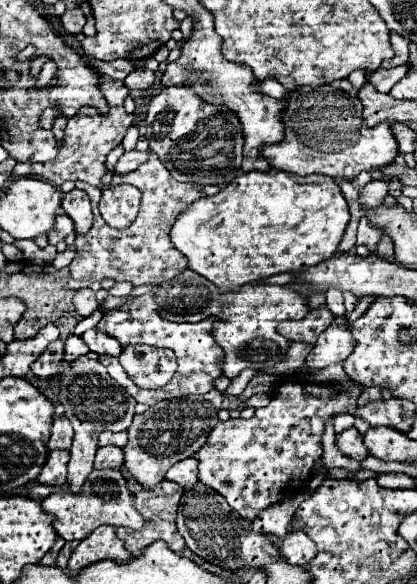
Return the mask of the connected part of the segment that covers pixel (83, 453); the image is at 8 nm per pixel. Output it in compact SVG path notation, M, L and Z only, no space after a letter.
M87 355L75 359L69 369L59 377L59 393L57 399L65 407L65 417L71 421L75 429L71 459L69 459L69 487L71 491L79 491L87 475L93 471L93 455L97 451L97 441L101 431L127 431L133 421L135 399L119 387L109 375L107 369L99 361L91 361Z

